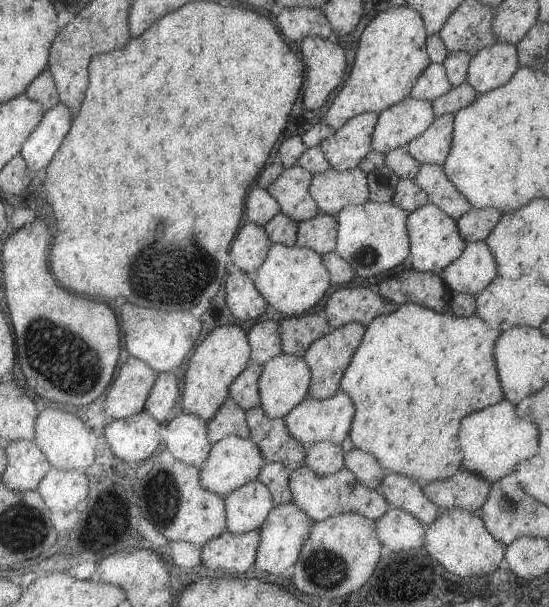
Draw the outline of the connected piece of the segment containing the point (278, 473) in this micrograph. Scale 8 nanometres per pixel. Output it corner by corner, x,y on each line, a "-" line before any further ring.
268,462
257,479
271,489
276,505
294,502
293,490
291,489
291,472
284,463

